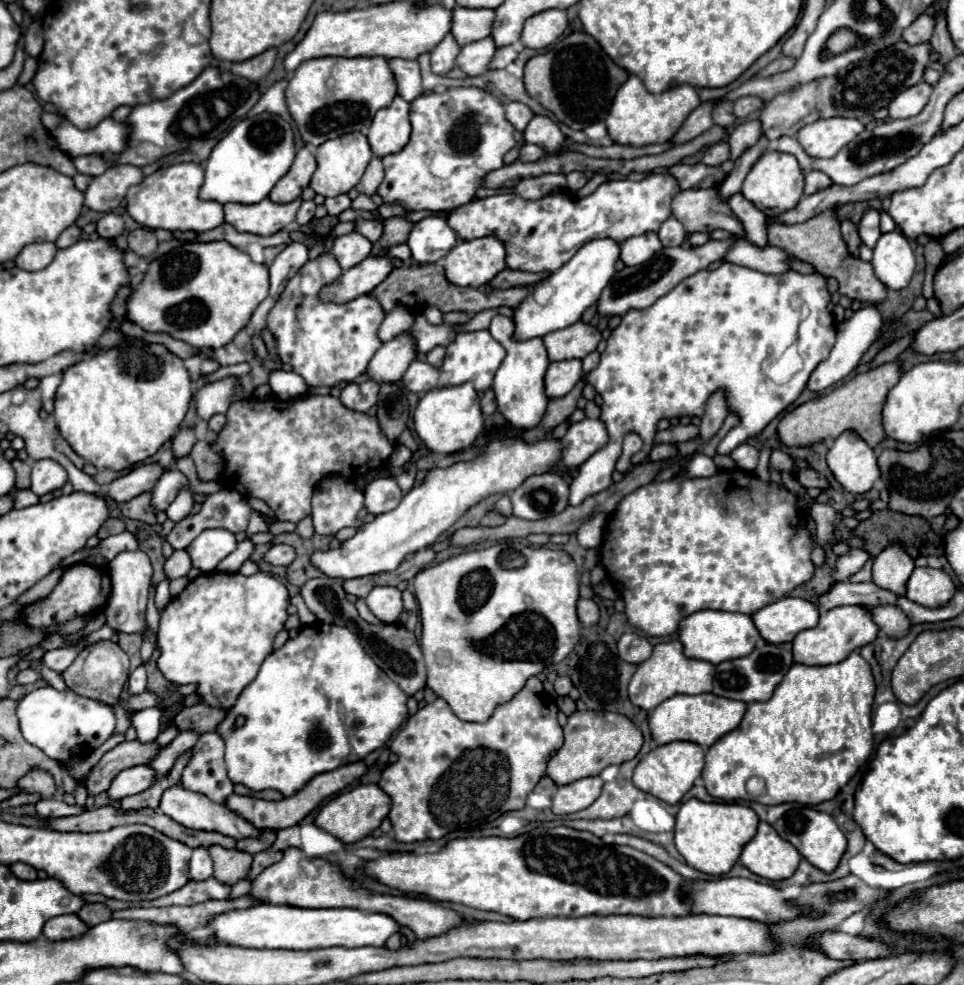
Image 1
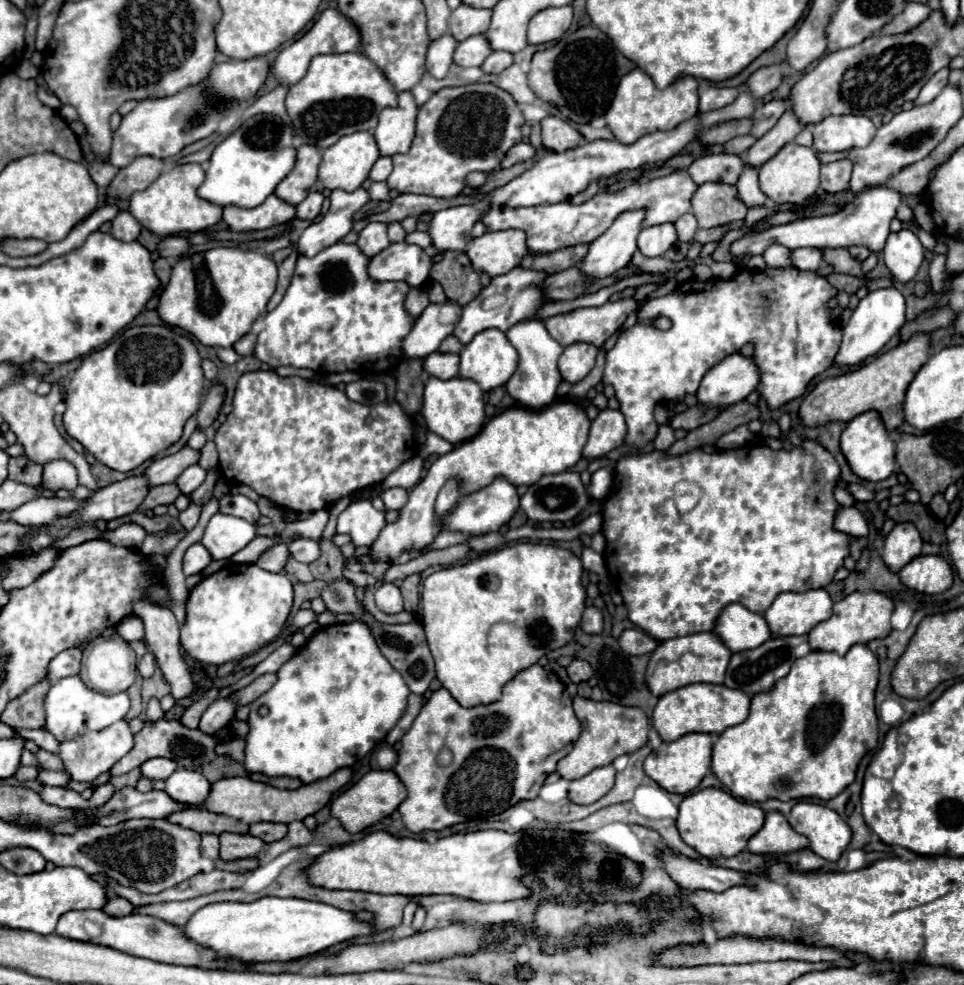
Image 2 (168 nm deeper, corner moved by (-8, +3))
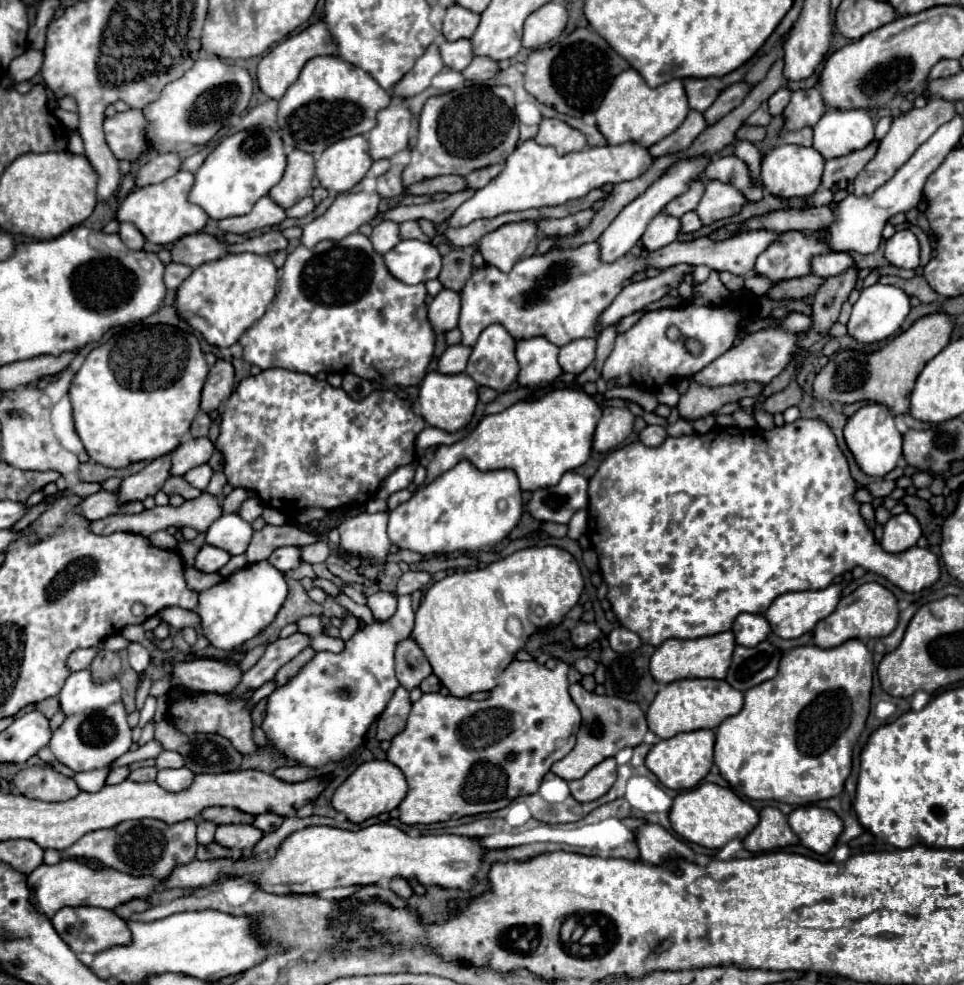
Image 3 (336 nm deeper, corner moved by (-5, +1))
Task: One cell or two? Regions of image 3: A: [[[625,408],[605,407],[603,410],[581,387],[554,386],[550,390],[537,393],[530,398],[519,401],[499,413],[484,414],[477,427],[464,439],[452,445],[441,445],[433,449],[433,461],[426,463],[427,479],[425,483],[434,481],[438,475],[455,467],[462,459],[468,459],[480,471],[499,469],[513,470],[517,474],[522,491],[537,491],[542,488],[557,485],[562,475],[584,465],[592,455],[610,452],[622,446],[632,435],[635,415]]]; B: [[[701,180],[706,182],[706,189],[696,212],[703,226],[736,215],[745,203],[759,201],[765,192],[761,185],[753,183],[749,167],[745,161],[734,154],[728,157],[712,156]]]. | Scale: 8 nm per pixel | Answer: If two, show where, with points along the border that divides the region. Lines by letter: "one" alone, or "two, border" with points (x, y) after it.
A: two, border (602, 410), (593, 432), (591, 446), (593, 453)
B: two, border (706, 182), (712, 178), (728, 182), (748, 201)

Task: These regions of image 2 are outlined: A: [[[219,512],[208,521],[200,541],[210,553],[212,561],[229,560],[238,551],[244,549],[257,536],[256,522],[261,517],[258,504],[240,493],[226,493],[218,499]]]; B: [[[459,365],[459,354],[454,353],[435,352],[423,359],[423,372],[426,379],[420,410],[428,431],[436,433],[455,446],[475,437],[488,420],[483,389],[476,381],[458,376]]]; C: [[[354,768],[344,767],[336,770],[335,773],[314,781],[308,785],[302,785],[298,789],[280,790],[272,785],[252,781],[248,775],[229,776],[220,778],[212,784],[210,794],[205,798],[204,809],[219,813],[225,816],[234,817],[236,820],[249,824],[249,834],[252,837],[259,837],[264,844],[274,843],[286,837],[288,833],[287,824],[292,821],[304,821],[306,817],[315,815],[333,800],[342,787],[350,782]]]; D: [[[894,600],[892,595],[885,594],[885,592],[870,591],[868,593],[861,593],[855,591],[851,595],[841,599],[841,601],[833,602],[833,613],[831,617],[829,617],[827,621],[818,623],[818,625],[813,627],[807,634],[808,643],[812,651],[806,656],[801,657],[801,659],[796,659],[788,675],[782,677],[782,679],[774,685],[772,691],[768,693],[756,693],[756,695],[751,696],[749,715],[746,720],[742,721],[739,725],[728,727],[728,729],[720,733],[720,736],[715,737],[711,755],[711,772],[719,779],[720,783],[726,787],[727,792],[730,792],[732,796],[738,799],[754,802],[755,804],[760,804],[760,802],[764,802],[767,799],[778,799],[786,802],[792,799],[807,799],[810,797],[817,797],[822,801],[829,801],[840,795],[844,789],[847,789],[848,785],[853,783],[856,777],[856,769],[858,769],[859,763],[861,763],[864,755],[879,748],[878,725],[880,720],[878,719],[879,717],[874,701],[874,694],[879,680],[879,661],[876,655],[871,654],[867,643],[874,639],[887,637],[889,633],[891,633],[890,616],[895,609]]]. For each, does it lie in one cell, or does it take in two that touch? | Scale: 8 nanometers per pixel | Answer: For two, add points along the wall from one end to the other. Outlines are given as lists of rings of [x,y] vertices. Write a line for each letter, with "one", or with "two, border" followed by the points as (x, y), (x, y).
A: two, border (218, 512), (238, 516), (254, 524)
B: two, border (457, 376), (446, 379), (435, 376), (426, 377)
C: two, border (249, 824), (258, 821), (283, 822), (286, 824)
D: two, border (866, 644), (857, 642), (843, 655), (827, 650), (812, 651)

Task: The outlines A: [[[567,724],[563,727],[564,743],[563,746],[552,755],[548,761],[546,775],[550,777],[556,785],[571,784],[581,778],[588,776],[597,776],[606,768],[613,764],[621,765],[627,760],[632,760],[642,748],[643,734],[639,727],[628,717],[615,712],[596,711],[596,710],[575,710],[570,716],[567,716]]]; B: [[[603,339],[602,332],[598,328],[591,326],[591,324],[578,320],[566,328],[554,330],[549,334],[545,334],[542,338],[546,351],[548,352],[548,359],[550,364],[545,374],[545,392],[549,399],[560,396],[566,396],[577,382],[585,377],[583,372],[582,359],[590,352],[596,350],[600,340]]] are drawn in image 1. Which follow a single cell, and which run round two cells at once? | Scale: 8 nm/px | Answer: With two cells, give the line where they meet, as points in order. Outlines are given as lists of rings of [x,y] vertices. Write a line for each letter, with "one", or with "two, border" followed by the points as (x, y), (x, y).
A: one
B: two, border (581, 359), (571, 357), (550, 363)

